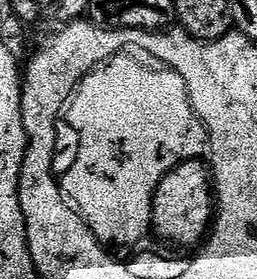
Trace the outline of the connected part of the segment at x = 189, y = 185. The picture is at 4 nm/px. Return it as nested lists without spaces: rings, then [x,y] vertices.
[[[199,159],[182,162],[174,167],[163,180],[152,197],[151,233],[174,246],[195,247],[211,227],[214,216],[212,182],[207,165]]]

